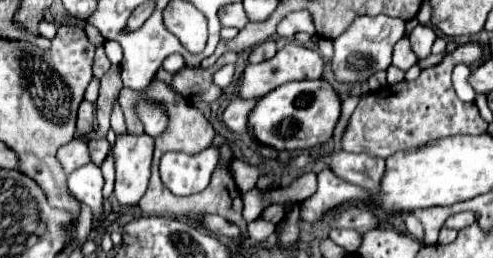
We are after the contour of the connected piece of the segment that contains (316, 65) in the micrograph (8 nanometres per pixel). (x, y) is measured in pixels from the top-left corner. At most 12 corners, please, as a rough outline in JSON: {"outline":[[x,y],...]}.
{"outline":[[294,41],[244,69],[238,97],[320,79],[324,61]]}

